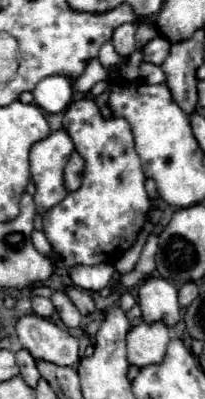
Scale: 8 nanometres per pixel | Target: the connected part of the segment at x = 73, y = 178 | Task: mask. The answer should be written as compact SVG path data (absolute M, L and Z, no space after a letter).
M73 152L69 158L69 164L65 168L65 186L69 192L73 192L81 186L83 168L85 168L85 160L79 156L79 152Z

